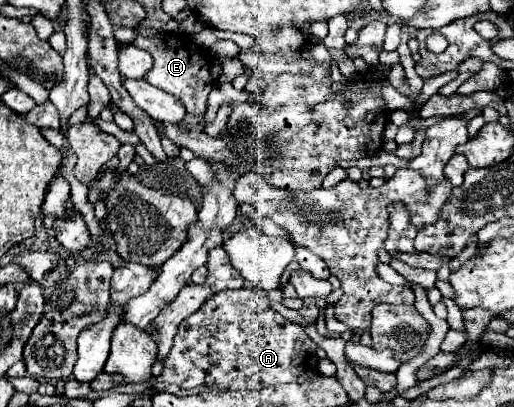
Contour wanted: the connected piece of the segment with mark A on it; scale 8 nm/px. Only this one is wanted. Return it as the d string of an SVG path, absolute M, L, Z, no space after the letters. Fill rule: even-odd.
M242 287L238 291L220 291L208 299L200 311L184 319L174 337L174 345L164 361L162 381L174 383L182 389L196 389L208 383L218 389L264 389L278 383L304 383L318 373L316 365L306 365L316 353L316 343L304 333L304 329L276 311L270 309L270 301L264 291Z

